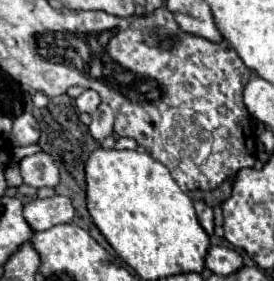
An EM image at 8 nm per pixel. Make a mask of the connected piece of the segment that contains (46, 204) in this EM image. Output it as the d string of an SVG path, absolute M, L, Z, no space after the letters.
M54 195L50 199L34 199L24 207L24 219L32 231L48 231L54 225L70 223L74 207L68 197Z

